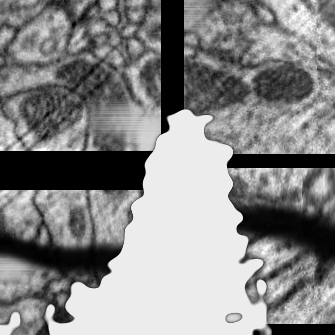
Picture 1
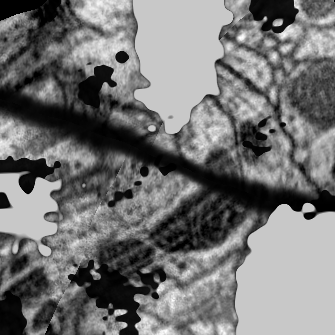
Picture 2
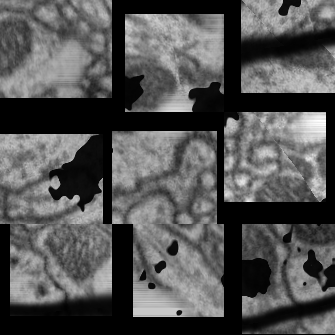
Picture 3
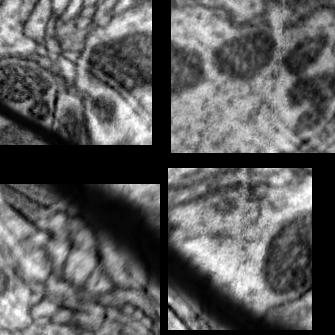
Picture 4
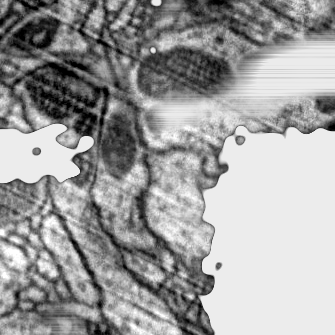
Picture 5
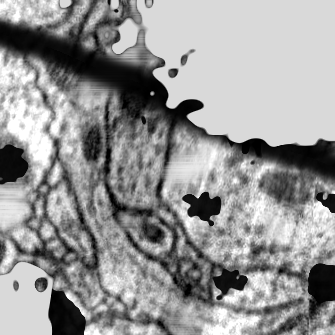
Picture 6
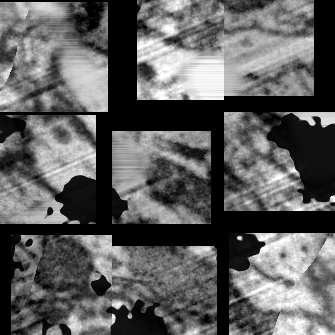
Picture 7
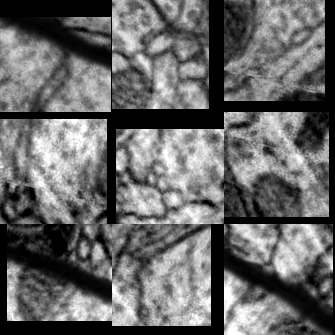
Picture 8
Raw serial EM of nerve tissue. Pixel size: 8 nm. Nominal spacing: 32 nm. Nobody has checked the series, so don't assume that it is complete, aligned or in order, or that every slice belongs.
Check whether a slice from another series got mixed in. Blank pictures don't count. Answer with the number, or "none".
7

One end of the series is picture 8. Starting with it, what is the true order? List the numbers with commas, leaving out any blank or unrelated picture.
8, 3, 1, 6, 2, 5, 4

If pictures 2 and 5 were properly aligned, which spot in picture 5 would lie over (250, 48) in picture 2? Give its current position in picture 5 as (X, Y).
(51, 255)

